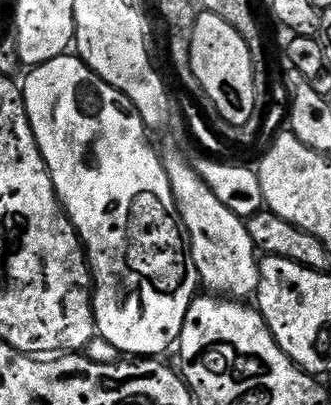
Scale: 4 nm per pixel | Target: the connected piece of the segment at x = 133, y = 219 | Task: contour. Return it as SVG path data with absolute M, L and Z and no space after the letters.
M68 53L53 57L53 61L40 63L26 72L27 76L21 79L21 88L24 97L25 109L28 110L28 119L31 122L33 135L40 147L41 157L51 174L55 186L55 196L58 197L62 210L69 216L75 231L84 245L87 261L91 269L93 280L93 302L95 305L95 330L98 335L105 337L109 345L113 345L127 357L159 357L162 351L167 351L179 342L179 334L185 325L185 313L189 313L189 305L197 297L200 290L199 274L195 271L195 262L191 259L188 240L185 238L183 224L179 221L179 210L173 197L173 189L169 185L169 177L163 168L160 152L155 152L151 144L152 136L149 128L143 124L143 119L135 107L113 85L109 85L97 73L93 73L78 54Z

